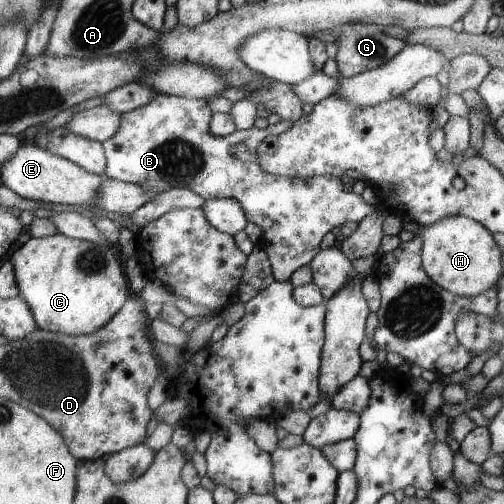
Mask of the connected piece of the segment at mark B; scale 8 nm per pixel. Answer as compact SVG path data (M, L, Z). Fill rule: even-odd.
M176 95L156 96L150 104L122 113L118 132L103 142L107 153L107 166L104 175L108 178L134 183L144 188L152 196L171 188L189 188L204 198L234 198L246 212L248 222L258 224L263 230L259 245L269 256L272 274L276 281L288 281L300 267L311 264L311 260L320 250L324 234L345 222L362 222L376 212L374 205L364 202L363 196L346 192L342 180L332 175L320 175L306 179L284 177L269 174L259 164L256 154L260 142L270 135L279 135L292 126L292 122L283 120L264 129L255 127L236 129L229 135L217 135L211 130L210 108L204 100Z

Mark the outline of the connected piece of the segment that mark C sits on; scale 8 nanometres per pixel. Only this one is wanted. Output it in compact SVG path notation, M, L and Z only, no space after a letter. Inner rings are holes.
M56 233L46 238L30 237L10 256L14 266L16 284L21 297L31 307L35 320L42 330L78 336L92 334L106 326L120 312L128 300L128 282L116 254L108 246L70 238Z

